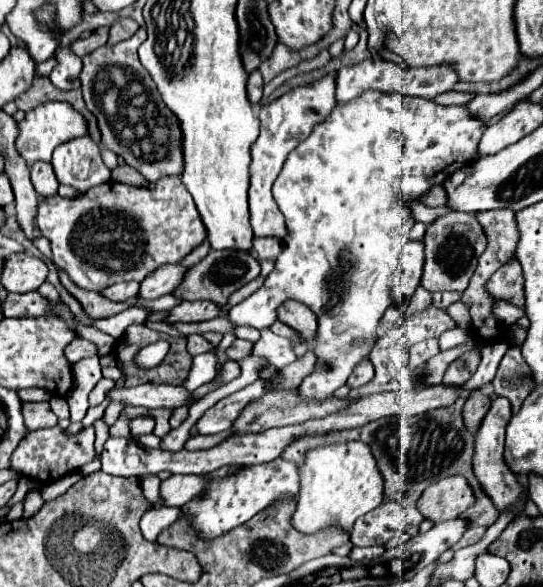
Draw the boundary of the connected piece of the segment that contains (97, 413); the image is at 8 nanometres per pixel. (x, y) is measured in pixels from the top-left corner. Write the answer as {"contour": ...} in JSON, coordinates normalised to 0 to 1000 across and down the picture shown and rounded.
{"contour":[[[195,675],[193,681],[173,695],[164,695],[157,712],[151,716],[153,729],[160,729],[171,722],[171,719],[186,710],[190,710],[193,695],[203,688],[204,680]]]}

